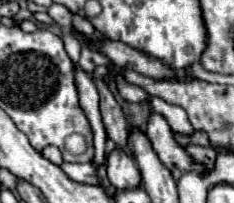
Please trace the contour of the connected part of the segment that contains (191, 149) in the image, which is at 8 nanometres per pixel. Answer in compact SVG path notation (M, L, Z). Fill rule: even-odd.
M189 144L187 146L187 152L195 158L195 160L201 160L203 164L207 164L209 168L215 164L215 158L217 158L217 150L211 148L211 146L197 146L197 144Z

